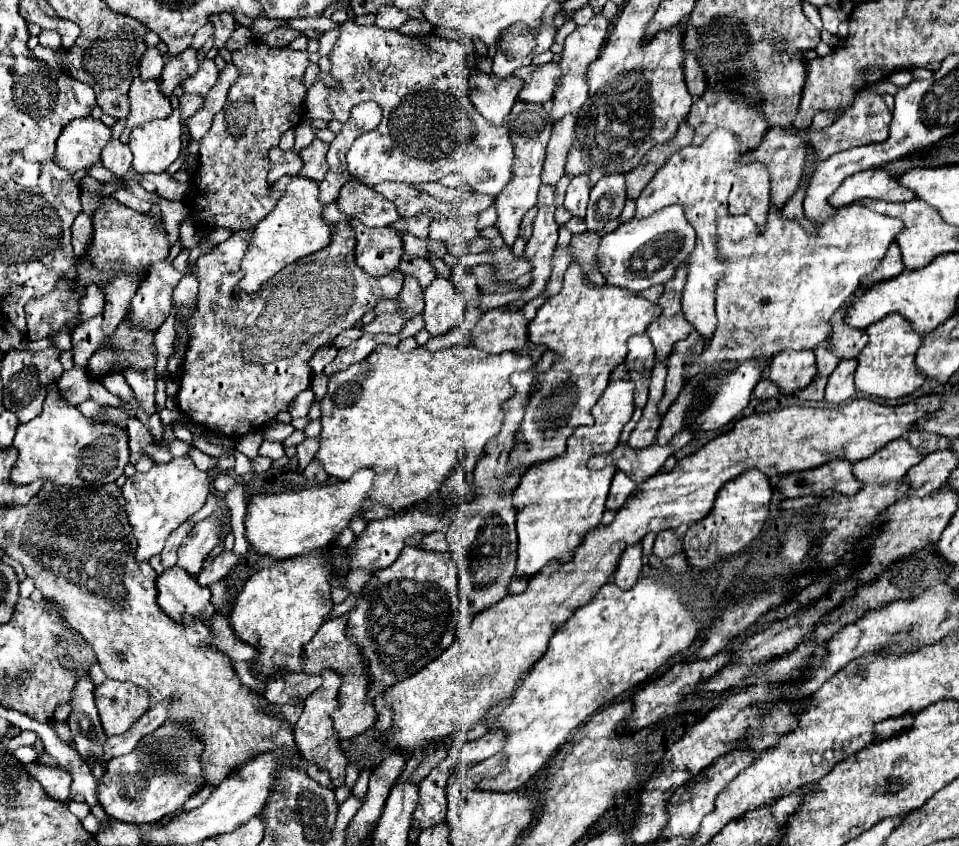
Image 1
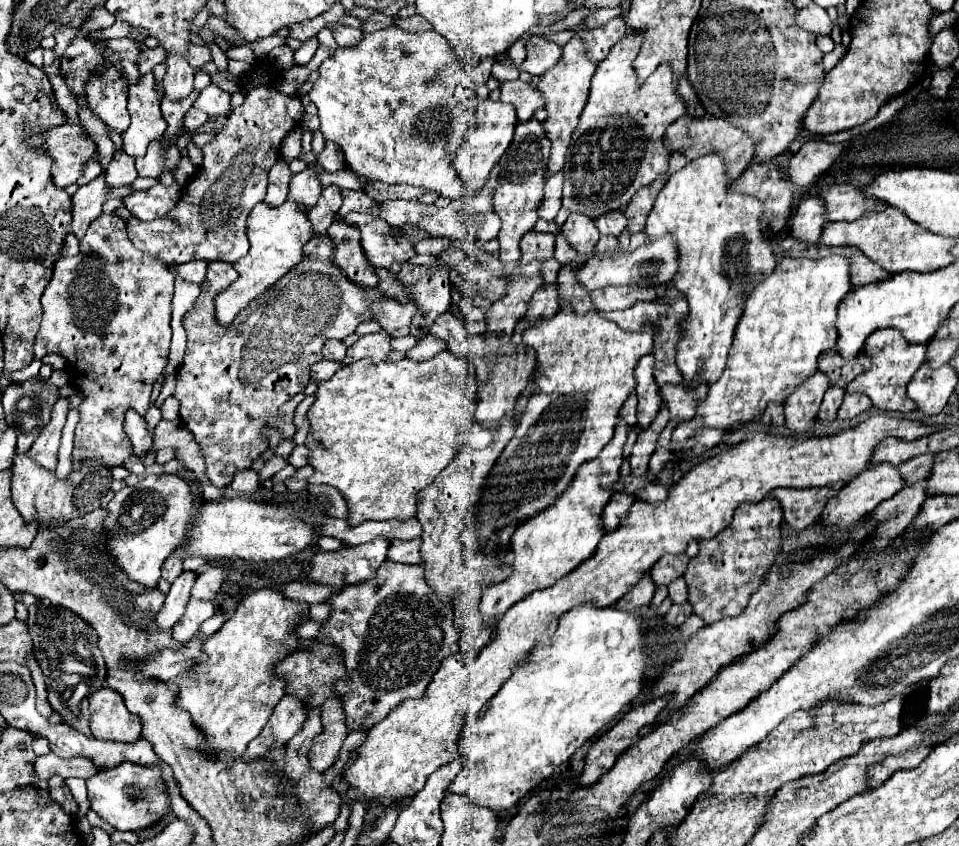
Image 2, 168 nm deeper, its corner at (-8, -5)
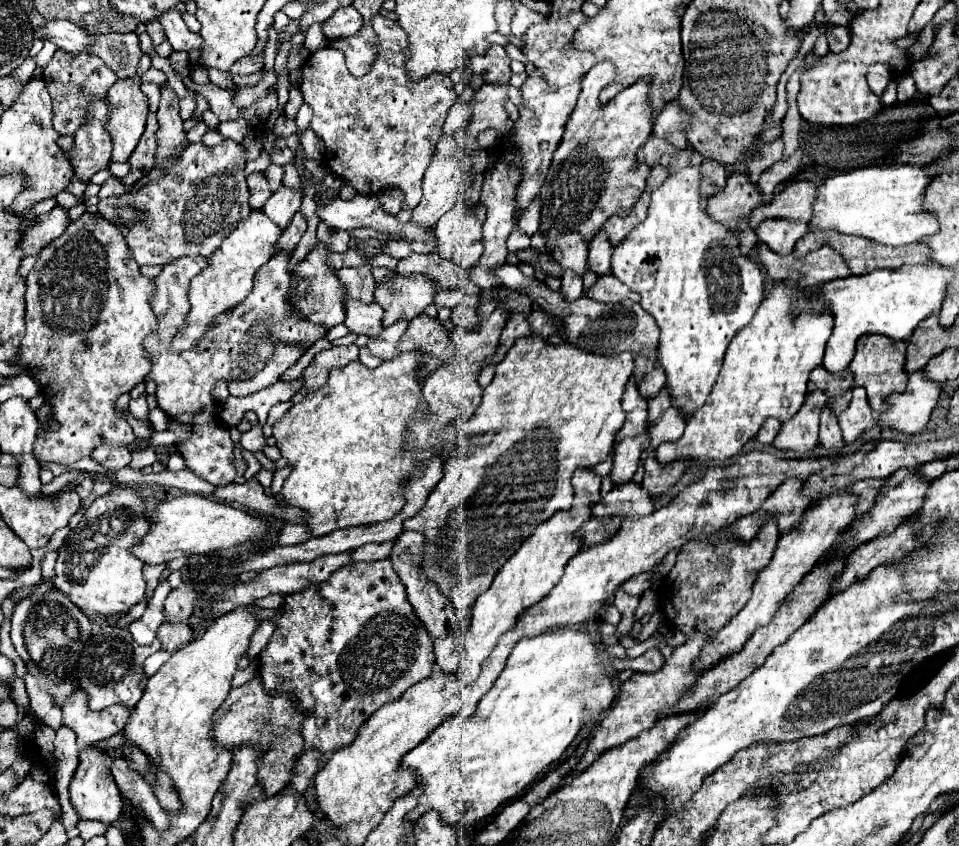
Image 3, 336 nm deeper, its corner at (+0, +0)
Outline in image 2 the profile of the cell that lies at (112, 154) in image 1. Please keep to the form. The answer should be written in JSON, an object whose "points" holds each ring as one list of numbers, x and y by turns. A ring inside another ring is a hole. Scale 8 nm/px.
{"points":[[106,173,96,177,92,183,80,187,72,195,72,235,80,241,88,229,88,225,102,215,102,205,112,191,106,183]]}

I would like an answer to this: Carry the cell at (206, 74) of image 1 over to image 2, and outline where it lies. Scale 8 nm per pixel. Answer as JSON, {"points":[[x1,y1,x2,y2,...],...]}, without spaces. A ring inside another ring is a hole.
{"points":[[210,83,206,89,200,91,194,107,208,113,208,115,224,115,224,117,228,117,228,113,232,113,230,93,222,91,214,83]]}

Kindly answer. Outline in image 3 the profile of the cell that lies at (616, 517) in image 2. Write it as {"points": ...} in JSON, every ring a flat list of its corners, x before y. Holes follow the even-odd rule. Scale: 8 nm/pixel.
{"points":[[592,516,580,528,580,536,584,536,584,546,598,544,598,542,606,540,614,532,614,526,620,526,620,522,622,522,620,516,610,516,610,518]]}

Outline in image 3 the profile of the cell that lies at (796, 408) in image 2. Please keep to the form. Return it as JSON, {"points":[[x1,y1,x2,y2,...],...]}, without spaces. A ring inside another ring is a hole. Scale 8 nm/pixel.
{"points":[[814,390,808,394,806,402,800,406,800,410,786,422,782,422,782,428,774,440,776,448,782,450,796,450,806,452,818,444,818,416,820,416,820,404,826,404,828,398,822,390]]}

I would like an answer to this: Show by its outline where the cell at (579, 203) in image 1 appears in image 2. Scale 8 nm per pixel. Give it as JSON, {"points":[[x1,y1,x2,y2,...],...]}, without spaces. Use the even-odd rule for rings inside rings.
{"points":[[572,213,566,219,566,223,562,225,560,233,584,257,592,255,592,249,596,247,598,239,600,239,600,233,598,233,594,221,584,217,584,215,578,215,578,213]]}

